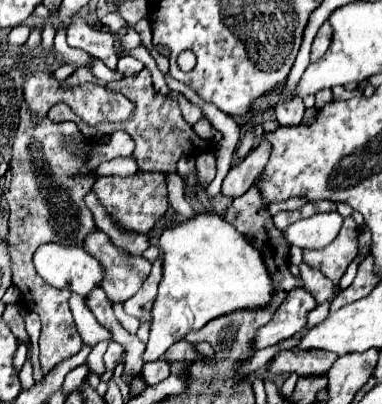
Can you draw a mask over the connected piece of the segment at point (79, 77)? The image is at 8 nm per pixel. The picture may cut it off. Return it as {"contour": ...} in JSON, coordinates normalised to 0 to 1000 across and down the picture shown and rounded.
{"contour":[[[212,166],[186,191],[175,191],[165,200],[165,210],[202,210],[202,205],[228,205],[228,200],[238,200],[238,181],[233,181],[228,166]]]}

